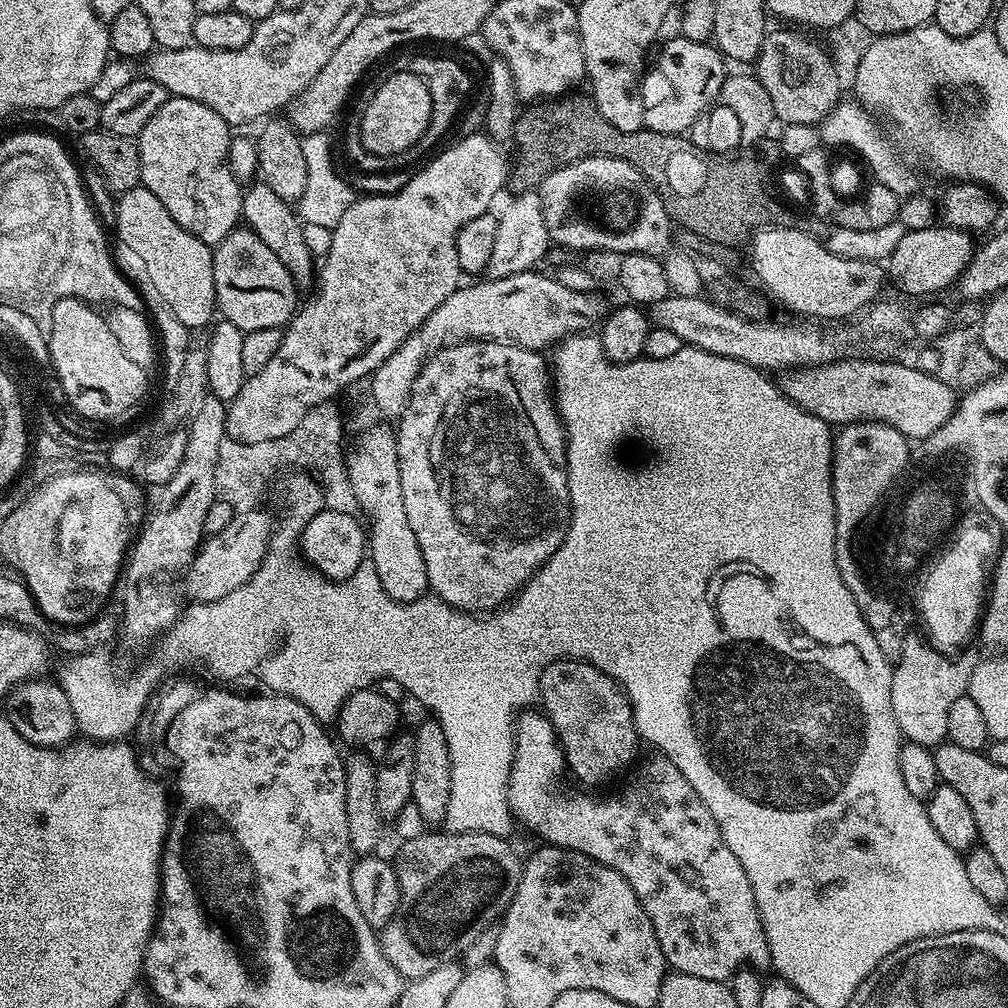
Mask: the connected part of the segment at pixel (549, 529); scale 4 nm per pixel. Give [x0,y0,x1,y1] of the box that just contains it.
[394,340,572,614]

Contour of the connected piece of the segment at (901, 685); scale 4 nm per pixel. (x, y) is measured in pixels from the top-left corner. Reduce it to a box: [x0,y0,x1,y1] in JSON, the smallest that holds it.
[890,634,978,749]

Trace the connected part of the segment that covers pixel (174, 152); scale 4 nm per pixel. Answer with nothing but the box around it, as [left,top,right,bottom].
[138,96,244,246]

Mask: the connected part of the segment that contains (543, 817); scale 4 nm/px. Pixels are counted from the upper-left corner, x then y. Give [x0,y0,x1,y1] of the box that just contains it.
[508,710,772,982]

